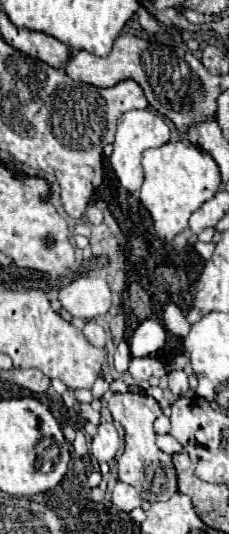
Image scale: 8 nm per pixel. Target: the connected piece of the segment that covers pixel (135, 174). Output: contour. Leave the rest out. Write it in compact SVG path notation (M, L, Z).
M145 109L145 111L127 111L123 117L119 117L117 121L117 133L115 133L115 141L113 141L113 153L109 157L111 167L115 171L115 175L119 177L119 183L135 193L141 185L143 185L143 167L141 167L141 153L149 147L161 147L169 141L171 137L171 129L167 125L167 121L163 117L159 117L157 113Z

